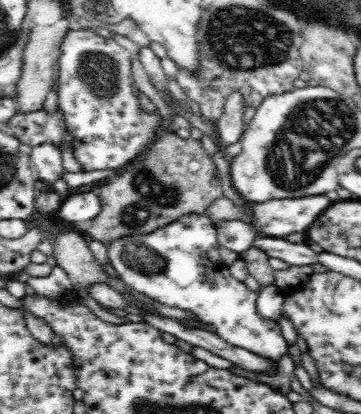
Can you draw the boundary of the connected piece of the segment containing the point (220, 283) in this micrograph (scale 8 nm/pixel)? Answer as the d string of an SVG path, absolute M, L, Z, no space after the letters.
M204 214L184 215L148 235L130 235L130 237L118 239L106 247L109 260L117 271L117 275L128 287L136 289L138 293L144 293L164 305L192 311L200 318L200 321L214 325L217 336L234 347L243 347L258 356L273 361L279 360L288 353L289 347L282 336L280 324L263 321L258 316L257 293L250 290L244 282L232 277L228 267L222 263L216 228Z

